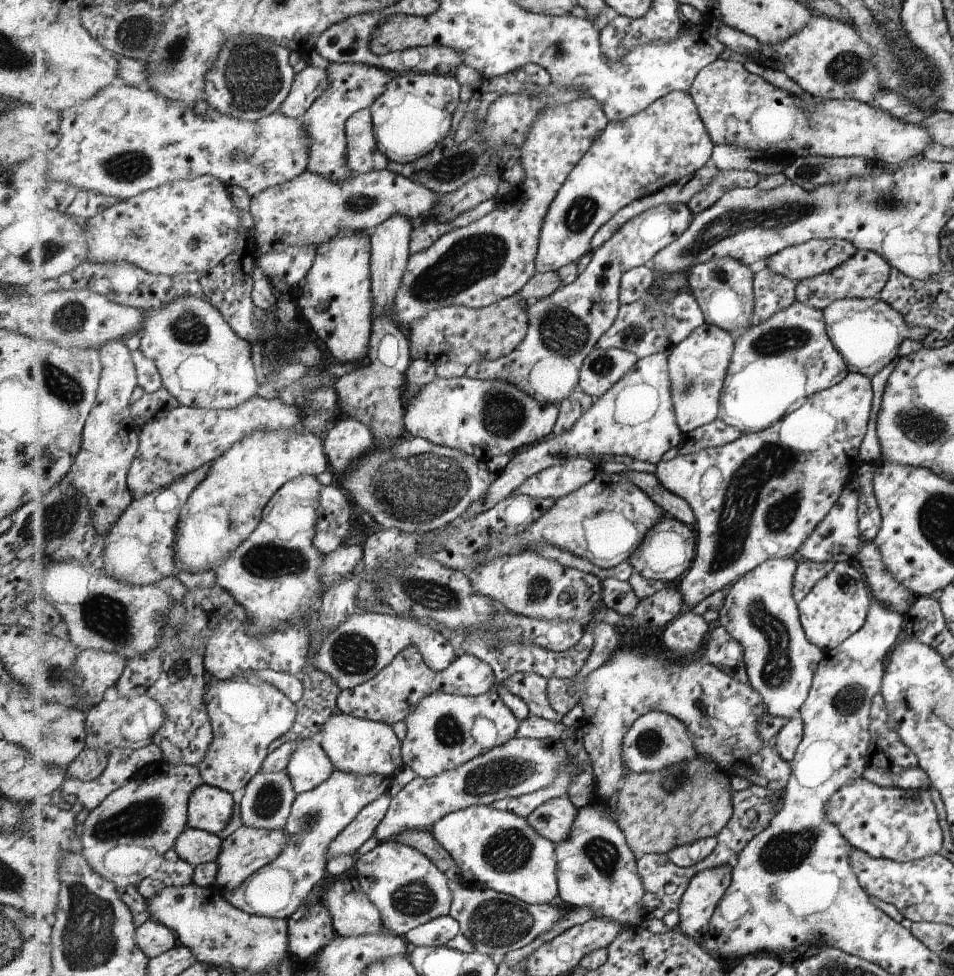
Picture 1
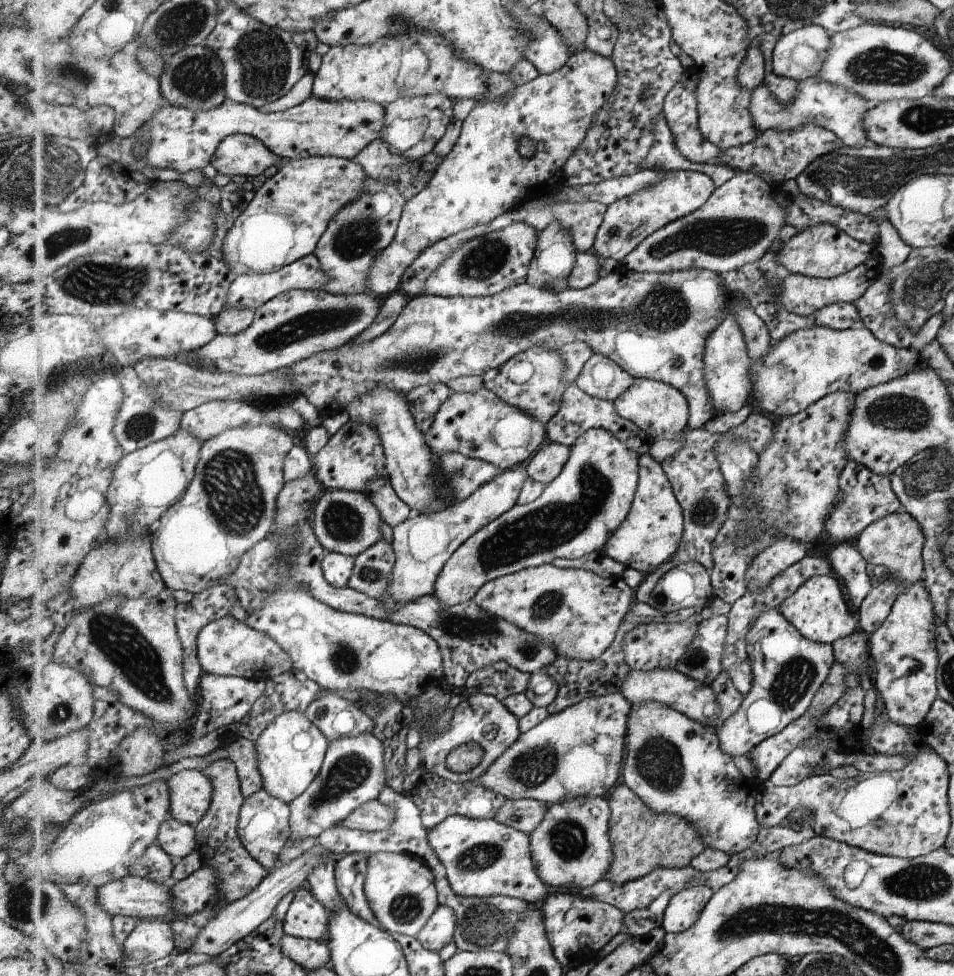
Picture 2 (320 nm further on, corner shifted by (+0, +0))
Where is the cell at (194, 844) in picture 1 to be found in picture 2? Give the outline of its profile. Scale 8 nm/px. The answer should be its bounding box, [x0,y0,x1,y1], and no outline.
[155,815,198,859]

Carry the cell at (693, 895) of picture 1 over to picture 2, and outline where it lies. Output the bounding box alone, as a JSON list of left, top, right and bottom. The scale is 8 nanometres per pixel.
[662,885,715,934]

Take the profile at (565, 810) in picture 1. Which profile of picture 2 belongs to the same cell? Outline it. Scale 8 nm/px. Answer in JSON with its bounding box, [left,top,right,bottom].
[495,799,549,835]

